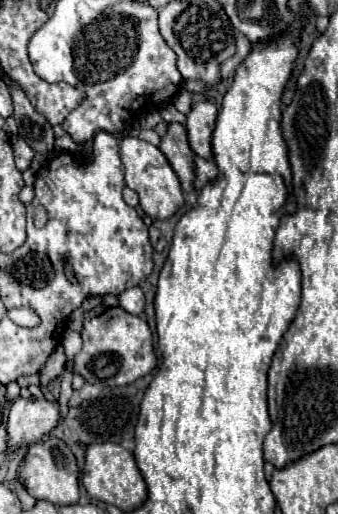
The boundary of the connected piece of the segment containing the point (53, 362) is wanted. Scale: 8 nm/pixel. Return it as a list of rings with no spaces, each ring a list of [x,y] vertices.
[[[57,345],[55,351],[51,353],[51,357],[47,359],[47,363],[43,365],[43,369],[39,371],[39,375],[41,375],[40,387],[48,386],[51,379],[61,375],[63,367],[65,367],[65,351],[63,351],[63,345]]]

